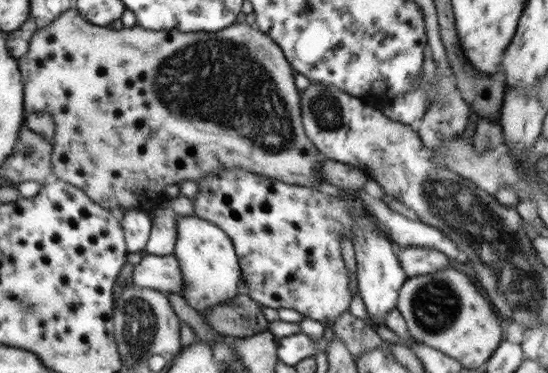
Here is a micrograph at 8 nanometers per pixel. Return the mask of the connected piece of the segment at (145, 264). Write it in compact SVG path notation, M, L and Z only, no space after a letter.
M148 253L134 266L132 284L182 296L186 286L176 255Z

